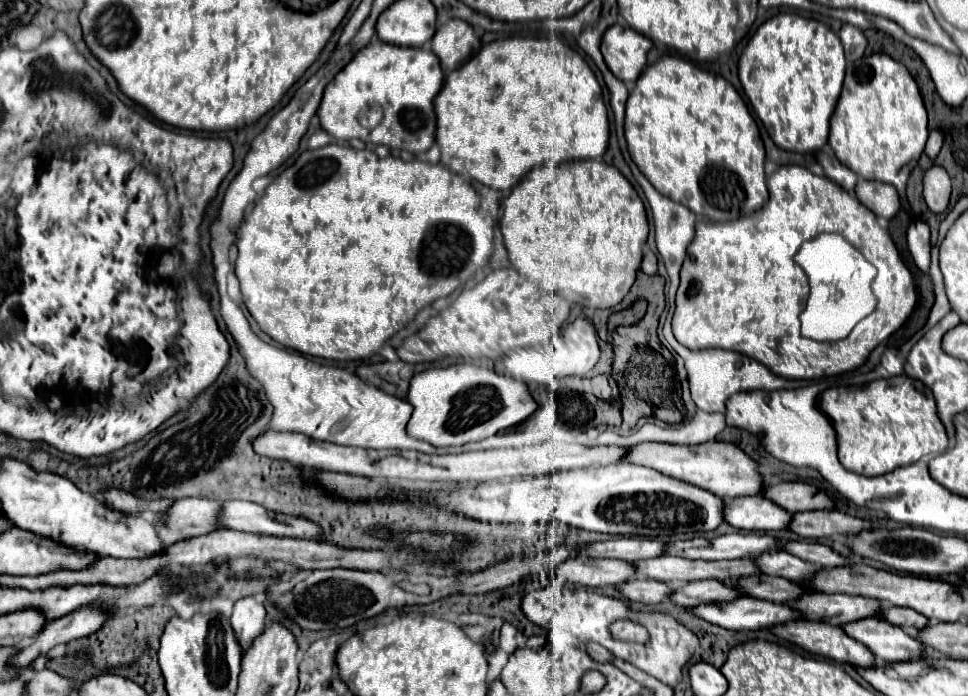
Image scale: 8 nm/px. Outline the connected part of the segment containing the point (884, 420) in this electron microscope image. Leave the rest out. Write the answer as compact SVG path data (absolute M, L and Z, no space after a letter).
M905 374L863 386L829 388L821 392L819 408L837 432L839 462L863 476L881 476L899 466L909 466L927 454L941 454L949 444L935 412L933 394L925 384Z

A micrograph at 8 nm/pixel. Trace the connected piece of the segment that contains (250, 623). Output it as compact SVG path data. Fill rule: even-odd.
M241 598L239 602L235 602L231 626L245 654L249 650L249 644L265 630L265 606L255 598Z

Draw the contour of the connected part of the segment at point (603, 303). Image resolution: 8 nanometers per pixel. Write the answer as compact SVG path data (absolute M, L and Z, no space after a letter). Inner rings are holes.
M571 160L571 162L561 162L561 164L545 162L533 168L515 188L511 188L509 196L501 204L501 210L503 214L499 220L499 228L503 234L503 244L509 252L511 264L517 268L517 272L521 272L521 276L525 276L529 282L537 284L545 292L559 294L561 298L575 302L575 304L585 304L587 308L611 308L623 300L623 296L629 292L631 284L635 282L635 272L639 270L639 264L641 264L641 244L647 240L649 224L647 224L647 214L645 214L645 206L641 198L637 196L635 188L627 182L627 178L615 166L609 166L601 160Z

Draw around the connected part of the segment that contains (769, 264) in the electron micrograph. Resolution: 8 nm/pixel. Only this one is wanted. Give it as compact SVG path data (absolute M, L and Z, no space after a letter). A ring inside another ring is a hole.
M779 166L767 178L767 188L769 200L763 204L761 210L749 216L741 216L733 222L699 220L695 224L695 236L689 244L685 264L681 266L681 282L677 288L675 312L671 318L673 334L677 342L687 346L689 350L729 348L735 352L745 352L745 356L753 356L753 360L759 360L773 374L791 380L811 380L855 370L865 362L869 352L879 342L889 338L913 312L913 306L917 302L913 276L899 258L887 229L877 224L877 221L881 221L878 217L883 216L875 216L855 196L849 196L829 178L815 176L803 166ZM825 232L845 236L845 240L877 268L877 276L873 280L877 308L853 328L853 334L833 344L817 344L817 340L805 340L799 334L799 314L801 308L805 308L805 296L809 296L809 286L805 284L805 272L801 272L801 268L793 264L793 256L799 252L801 244Z

